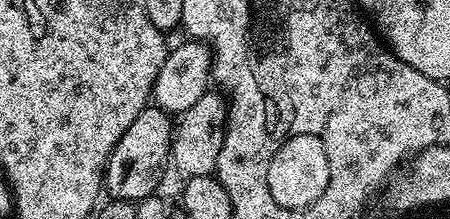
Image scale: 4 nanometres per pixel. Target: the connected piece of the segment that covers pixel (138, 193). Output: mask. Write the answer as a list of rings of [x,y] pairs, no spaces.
[[[148,106],[133,118],[129,130],[121,134],[121,142],[111,151],[105,173],[105,188],[116,200],[138,202],[156,195],[163,180],[163,167],[171,158],[171,139],[175,134],[172,113],[158,106]]]

